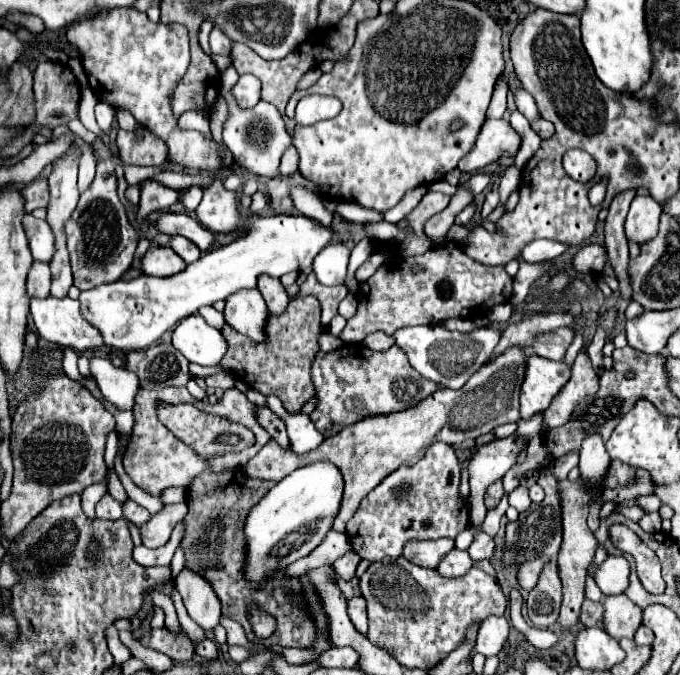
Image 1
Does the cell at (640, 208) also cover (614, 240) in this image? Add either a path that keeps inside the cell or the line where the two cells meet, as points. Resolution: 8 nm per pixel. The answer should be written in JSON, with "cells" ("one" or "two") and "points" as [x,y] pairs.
{"cells":"two","points":[[628,242],[624,233],[624,223],[628,211],[630,210],[631,202],[633,201],[633,198],[635,198],[635,196],[637,195]]}

